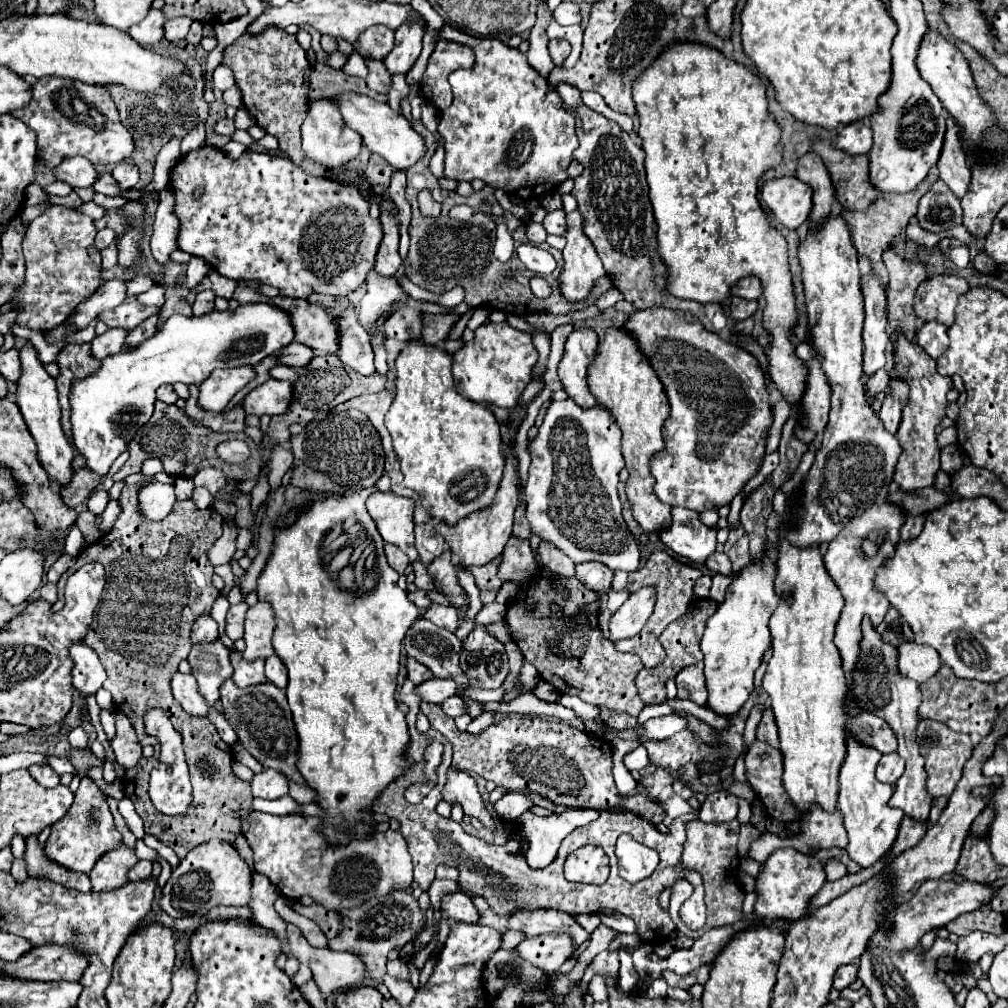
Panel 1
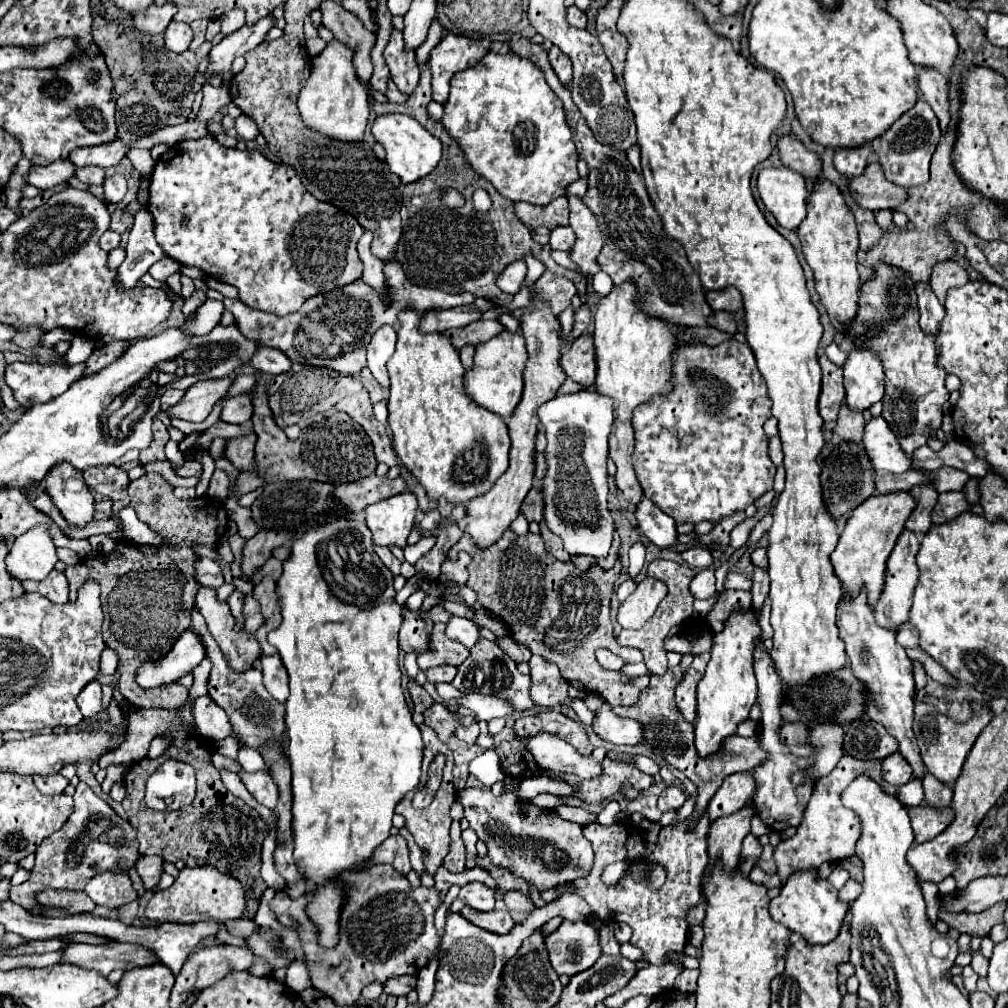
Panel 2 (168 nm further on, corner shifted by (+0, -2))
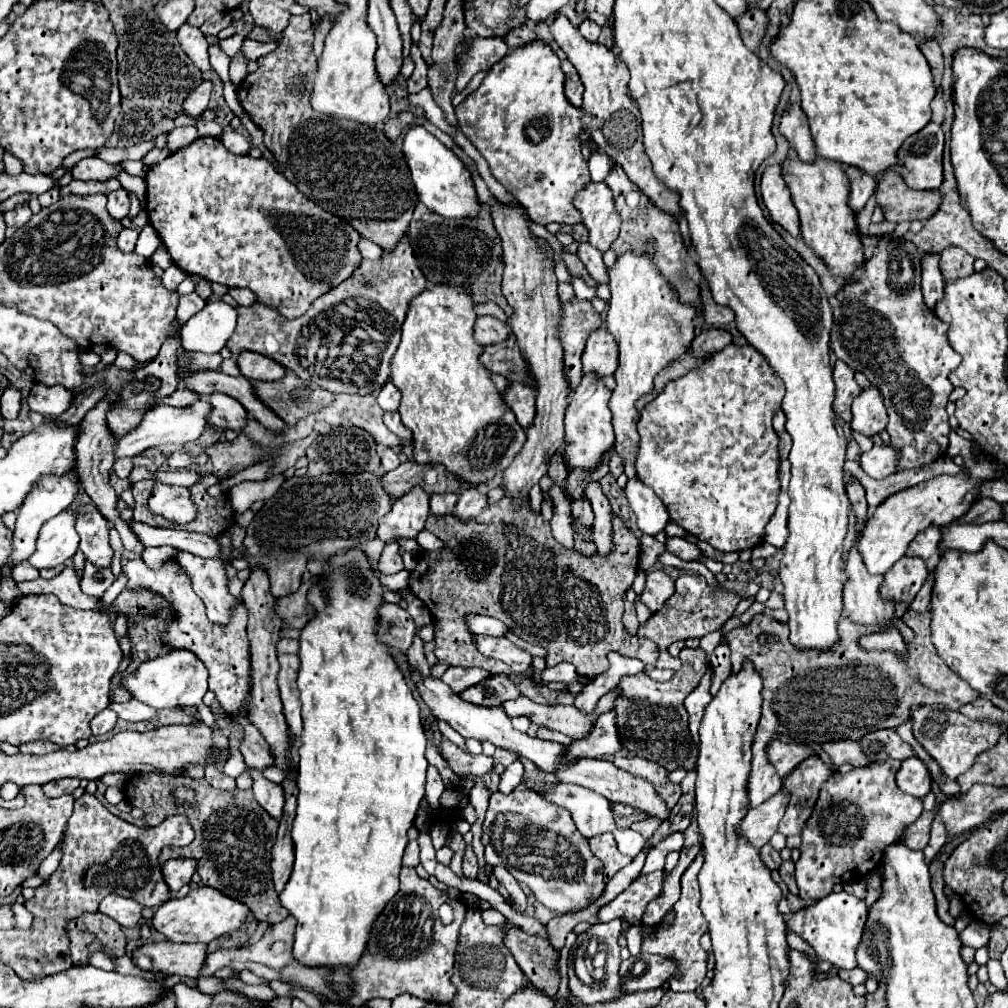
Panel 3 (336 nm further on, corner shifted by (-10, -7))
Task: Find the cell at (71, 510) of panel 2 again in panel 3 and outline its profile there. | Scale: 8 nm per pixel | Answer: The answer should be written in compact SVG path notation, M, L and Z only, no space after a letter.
M74 502L70 508L72 510L80 510L80 518L76 522L76 532L80 536L82 554L94 566L110 568L114 550L108 544L108 522L92 506L92 502L88 502L88 504Z

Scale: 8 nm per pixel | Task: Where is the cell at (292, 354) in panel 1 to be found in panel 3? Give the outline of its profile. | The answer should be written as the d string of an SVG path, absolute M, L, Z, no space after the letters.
M240 352L240 356L236 358L238 362L238 368L244 374L272 374L272 376L246 376L250 380L280 380L286 370L278 364L278 362L272 362L272 358L268 356L262 356L262 354L256 354L256 352Z

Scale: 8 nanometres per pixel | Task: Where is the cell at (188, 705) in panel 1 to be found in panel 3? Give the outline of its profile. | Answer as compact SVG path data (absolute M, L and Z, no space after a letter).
M246 722L244 730L246 730L246 736L244 736L244 742L242 742L244 762L254 770L264 770L268 766L274 766L272 748L266 744L266 740L258 732L258 728L252 726L250 722Z

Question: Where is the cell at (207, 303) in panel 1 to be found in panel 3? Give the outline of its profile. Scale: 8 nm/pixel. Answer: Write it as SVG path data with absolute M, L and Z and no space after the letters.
M196 292L192 294L186 294L186 296L180 296L180 304L178 304L178 314L176 314L176 320L186 324L194 314L198 314L202 308L206 306L206 300L202 300Z

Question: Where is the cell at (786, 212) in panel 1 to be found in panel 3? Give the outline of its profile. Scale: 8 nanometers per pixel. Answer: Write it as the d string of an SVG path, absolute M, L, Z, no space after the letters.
M768 166L762 174L760 182L762 202L768 208L774 222L778 222L792 236L800 236L800 220L798 210L792 204L792 196L788 184L780 174L780 166Z

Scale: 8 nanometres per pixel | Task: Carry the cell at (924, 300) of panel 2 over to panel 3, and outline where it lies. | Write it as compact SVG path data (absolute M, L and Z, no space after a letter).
M922 254L922 292L928 308L944 296L944 278L940 274L940 254Z

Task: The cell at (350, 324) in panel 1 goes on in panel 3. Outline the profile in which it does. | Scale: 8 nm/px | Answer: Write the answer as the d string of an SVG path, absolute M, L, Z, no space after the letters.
M385 412L383 416L383 422L390 431L394 432L409 445L412 445L412 433L402 424L399 412Z

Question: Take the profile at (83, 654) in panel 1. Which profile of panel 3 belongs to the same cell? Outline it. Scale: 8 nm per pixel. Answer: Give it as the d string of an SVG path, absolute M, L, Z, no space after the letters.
M102 710L94 720L92 720L92 734L94 736L102 736L108 734L116 724L116 714L112 710Z

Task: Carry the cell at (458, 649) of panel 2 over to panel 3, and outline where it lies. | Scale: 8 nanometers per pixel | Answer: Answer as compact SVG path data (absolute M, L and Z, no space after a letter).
M510 496L498 500L496 504L490 504L484 512L468 520L456 518L454 512L448 512L444 516L430 514L426 520L426 530L434 532L444 542L444 550L422 552L416 556L418 564L410 572L408 588L412 586L412 592L426 604L434 618L434 654L440 662L448 662L450 666L480 666L491 674L505 673L515 680L527 678L526 673L516 674L503 662L482 656L476 650L472 643L474 635L466 626L468 614L482 614L502 620L522 640L526 638L530 644L546 648L548 666L554 666L558 662L570 662L576 666L578 674L586 678L596 678L604 670L608 670L608 652L640 658L650 666L658 660L657 645L650 639L628 634L622 624L622 594L632 586L636 578L640 554L640 540L624 524L622 518L612 516L612 550L606 558L602 558L598 552L594 556L584 556L574 548L558 544L550 532L550 522L546 522L540 514L534 514L528 500L518 506L512 502Z

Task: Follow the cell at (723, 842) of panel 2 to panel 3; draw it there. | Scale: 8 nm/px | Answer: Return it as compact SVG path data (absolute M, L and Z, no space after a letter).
M780 788L768 802L748 810L742 820L742 834L752 842L752 846L762 848L776 834L788 800L790 792L786 788Z

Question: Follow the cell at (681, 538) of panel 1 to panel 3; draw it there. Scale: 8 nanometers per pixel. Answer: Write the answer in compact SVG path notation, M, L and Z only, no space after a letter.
M630 478L624 494L628 498L628 504L636 516L636 524L644 534L658 534L664 530L664 526L668 524L670 516L666 512L666 506L662 504L662 500L654 494L654 490L650 486L644 486L644 482L640 482L638 478Z

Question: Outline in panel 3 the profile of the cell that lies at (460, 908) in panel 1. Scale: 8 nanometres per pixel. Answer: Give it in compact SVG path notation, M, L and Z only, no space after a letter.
M512 924L504 944L520 964L530 984L546 992L550 998L558 1000L556 996L560 986L560 970L558 970L560 954L542 938L532 938L522 930L516 930Z

